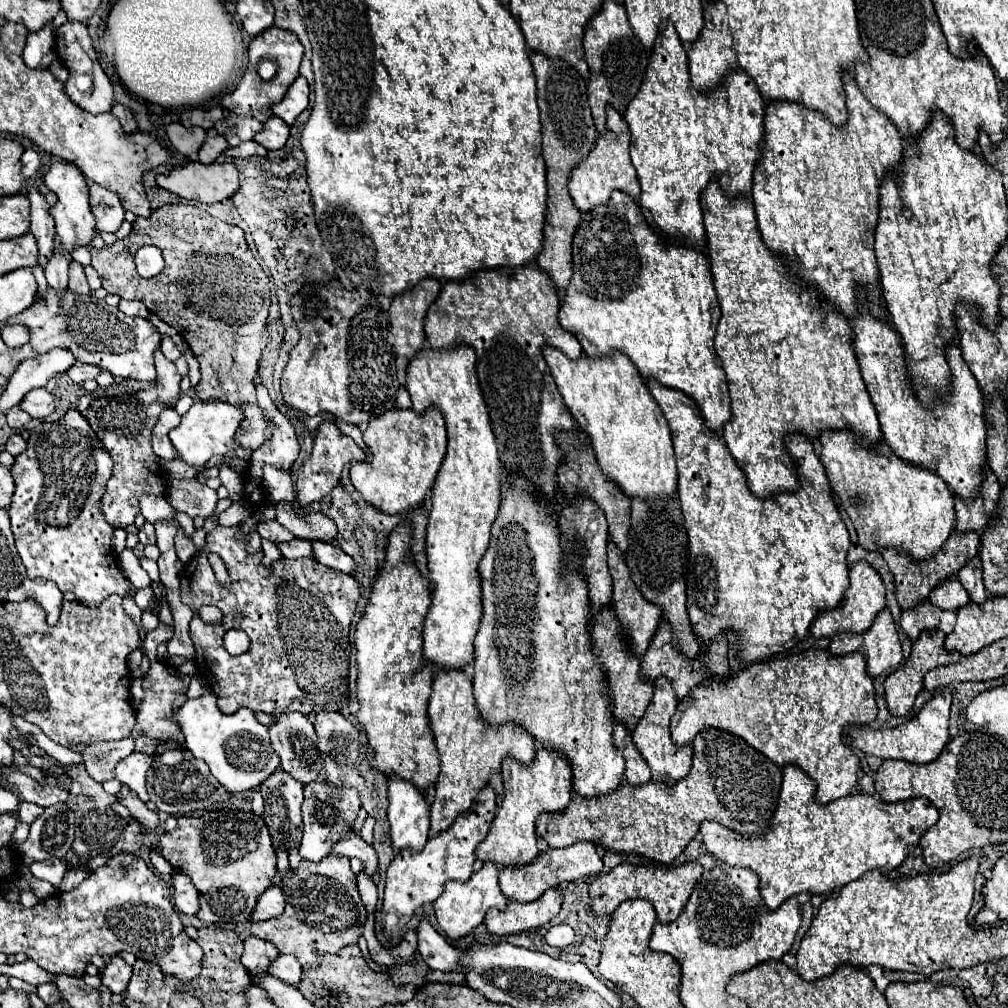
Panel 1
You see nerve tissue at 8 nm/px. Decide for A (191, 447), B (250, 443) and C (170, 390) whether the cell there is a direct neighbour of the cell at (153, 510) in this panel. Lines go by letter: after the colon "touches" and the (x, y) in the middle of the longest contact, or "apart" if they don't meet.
A: apart
B: apart
C: touches (142, 495)

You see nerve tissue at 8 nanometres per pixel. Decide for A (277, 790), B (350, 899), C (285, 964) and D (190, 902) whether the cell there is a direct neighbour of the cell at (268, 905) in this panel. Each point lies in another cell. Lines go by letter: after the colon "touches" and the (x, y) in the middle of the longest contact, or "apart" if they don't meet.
A: apart
B: touches (283, 907)
C: apart
D: apart

